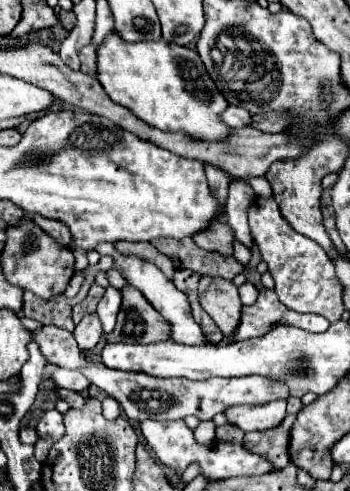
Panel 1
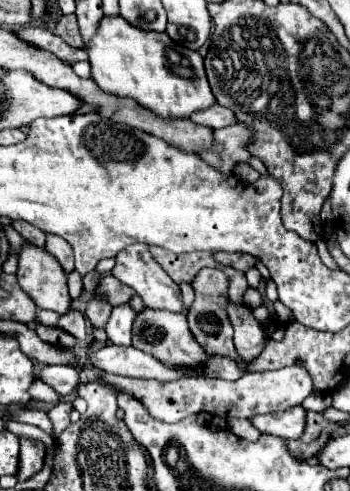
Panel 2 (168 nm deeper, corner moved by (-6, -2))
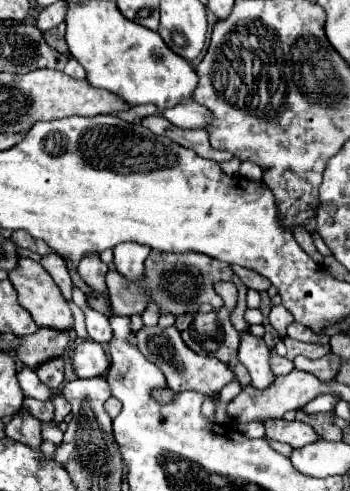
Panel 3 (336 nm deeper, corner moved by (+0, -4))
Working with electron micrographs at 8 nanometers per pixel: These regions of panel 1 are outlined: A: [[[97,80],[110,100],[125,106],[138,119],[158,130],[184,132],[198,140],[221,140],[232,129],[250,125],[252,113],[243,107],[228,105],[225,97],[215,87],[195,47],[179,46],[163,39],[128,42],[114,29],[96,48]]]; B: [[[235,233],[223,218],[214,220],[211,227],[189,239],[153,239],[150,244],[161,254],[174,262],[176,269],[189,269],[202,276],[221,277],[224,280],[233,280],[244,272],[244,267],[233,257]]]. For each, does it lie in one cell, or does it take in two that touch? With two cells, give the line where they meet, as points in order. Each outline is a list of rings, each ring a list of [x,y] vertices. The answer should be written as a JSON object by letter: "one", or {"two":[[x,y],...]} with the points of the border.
{"A":{"two":[[228,105],[219,115],[219,118],[231,129]]},"B":{"two":[[193,239],[199,247],[206,251],[214,251],[217,254],[226,256],[232,255]]}}

